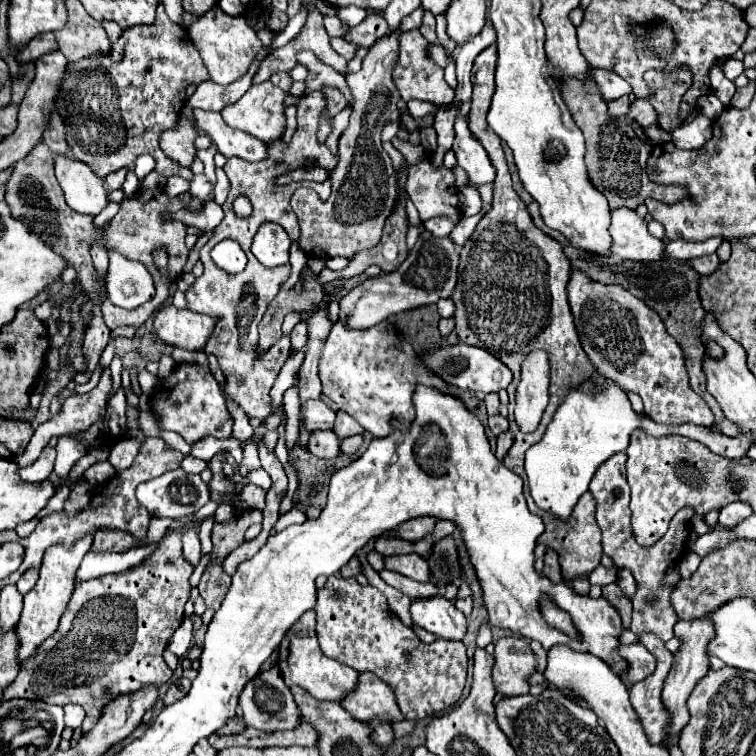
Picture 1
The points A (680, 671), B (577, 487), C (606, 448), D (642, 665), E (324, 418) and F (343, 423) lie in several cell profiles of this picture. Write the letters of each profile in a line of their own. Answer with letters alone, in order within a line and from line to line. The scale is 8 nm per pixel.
A
B C
D
E
F

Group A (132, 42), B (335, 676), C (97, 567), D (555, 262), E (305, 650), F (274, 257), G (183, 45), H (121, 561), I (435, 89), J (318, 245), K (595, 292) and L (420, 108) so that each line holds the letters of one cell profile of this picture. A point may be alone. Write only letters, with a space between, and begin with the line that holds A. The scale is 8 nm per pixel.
A G
B E
C H
D
F
I
J
K
L

